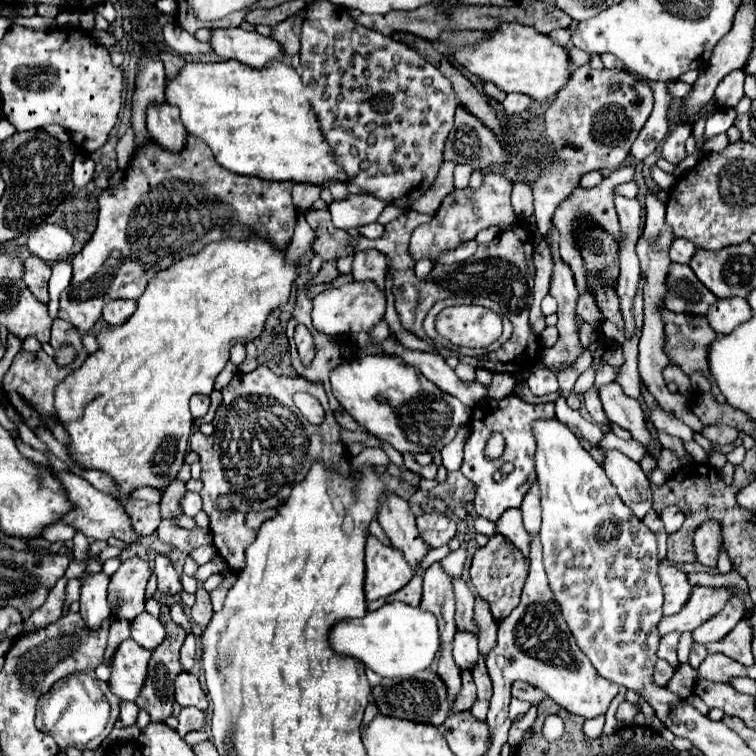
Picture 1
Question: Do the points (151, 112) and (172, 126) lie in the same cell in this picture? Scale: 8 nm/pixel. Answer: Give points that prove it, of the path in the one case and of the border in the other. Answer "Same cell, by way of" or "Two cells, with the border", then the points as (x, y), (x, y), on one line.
Same cell, by way of (158, 129)

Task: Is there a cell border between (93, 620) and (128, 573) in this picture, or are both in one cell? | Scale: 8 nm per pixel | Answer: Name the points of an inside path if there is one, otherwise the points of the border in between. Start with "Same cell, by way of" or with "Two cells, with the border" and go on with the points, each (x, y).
Two cells, with the border (111, 576), (110, 584), (108, 587), (108, 599), (111, 603), (112, 614)

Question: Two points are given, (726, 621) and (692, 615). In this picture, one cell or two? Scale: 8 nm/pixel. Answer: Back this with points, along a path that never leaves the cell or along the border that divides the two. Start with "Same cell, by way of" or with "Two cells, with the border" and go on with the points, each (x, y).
Two cells, with the border (691, 632), (695, 631), (700, 625), (707, 623), (710, 619), (715, 618), (716, 615), (719, 615), (728, 602)

